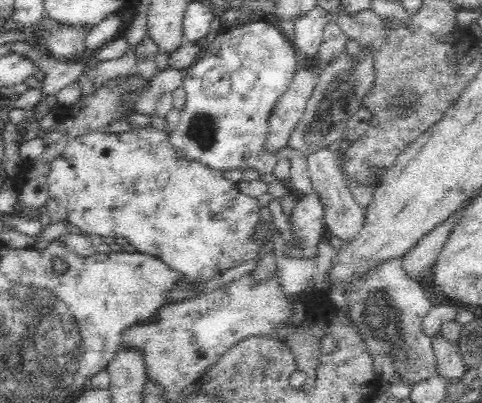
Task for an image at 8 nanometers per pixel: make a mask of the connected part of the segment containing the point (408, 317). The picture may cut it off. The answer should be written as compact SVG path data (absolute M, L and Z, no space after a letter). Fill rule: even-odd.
M390 260L381 265L355 289L358 290L347 297L350 301L348 312L373 357L377 354L389 354L393 358L396 374L402 380L410 380L416 384L428 378L428 375L436 374L433 344L422 331L425 315L435 302L427 296L421 283L404 278L400 260Z

